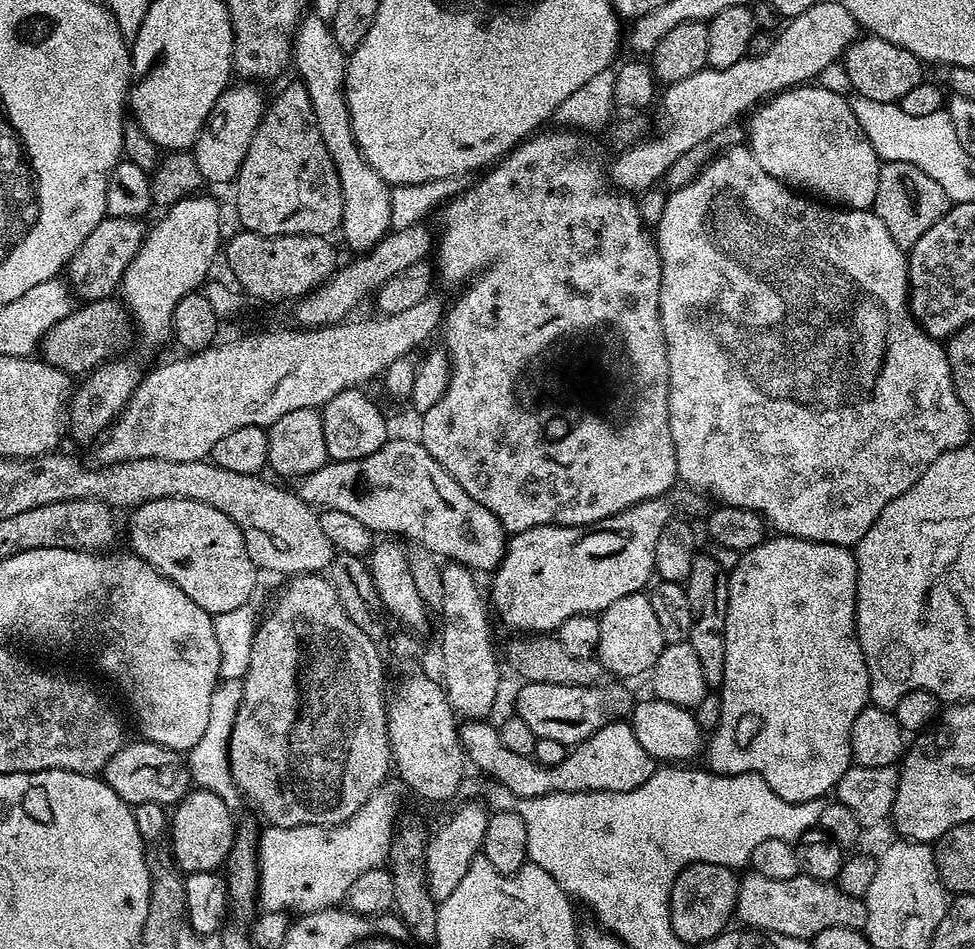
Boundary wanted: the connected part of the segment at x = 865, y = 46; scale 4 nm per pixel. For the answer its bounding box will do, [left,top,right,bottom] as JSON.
[842,34,925,104]

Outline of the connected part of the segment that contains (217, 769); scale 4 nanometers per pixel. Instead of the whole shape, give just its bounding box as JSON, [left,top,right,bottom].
[186,679,243,810]

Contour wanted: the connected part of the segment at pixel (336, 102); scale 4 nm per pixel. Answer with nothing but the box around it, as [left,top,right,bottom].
[291,15,392,254]

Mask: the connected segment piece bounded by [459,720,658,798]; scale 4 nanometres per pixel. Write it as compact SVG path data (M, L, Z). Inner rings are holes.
M470 720L459 725L460 729L460 744L464 748L464 755L467 763L472 764L476 768L481 768L486 775L489 776L489 781L506 786L506 790L510 790L510 794L518 794L522 798L538 798L542 794L550 794L551 792L625 792L626 790L634 790L638 786L642 786L642 782L646 782L654 773L656 773L658 762L653 756L648 756L646 750L642 750L642 745L638 743L638 738L634 738L634 730L631 723L617 722L610 726L602 726L602 730L598 730L598 734L590 734L590 738L586 738L581 744L575 745L569 751L566 758L562 758L562 762L558 762L558 766L542 766L536 761L535 758L530 756L523 756L522 754L513 754L506 746L502 746L502 738L500 737L500 729L495 723L488 720Z

